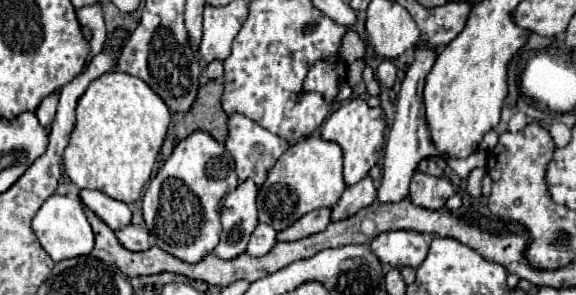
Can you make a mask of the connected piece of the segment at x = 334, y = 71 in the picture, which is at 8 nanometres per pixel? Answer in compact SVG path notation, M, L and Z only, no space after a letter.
M325 60L315 62L313 68L309 70L305 82L303 82L303 88L307 92L323 94L325 100L333 100L337 96L337 90L339 90L341 74L343 74L343 68L337 64L331 64Z

